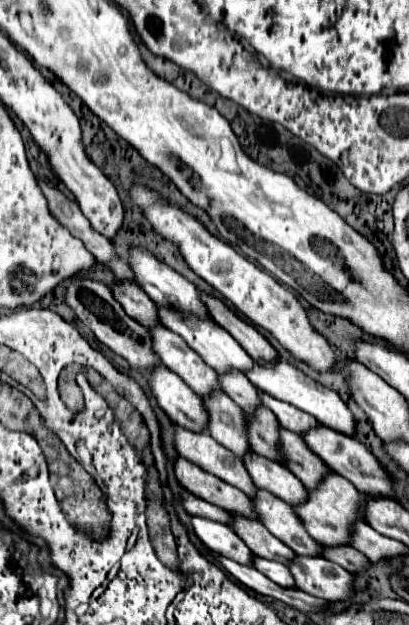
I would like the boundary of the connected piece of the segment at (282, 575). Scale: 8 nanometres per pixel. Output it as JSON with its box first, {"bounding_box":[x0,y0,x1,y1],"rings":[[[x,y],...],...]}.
{"bounding_box":[253,556,295,588],"rings":[[[255,556],[253,566],[261,574],[265,574],[269,580],[277,582],[279,586],[283,586],[283,588],[295,588],[295,578],[291,578],[291,572],[287,570],[285,564],[279,564],[279,562],[273,562],[273,560],[265,560],[265,558]]]}

